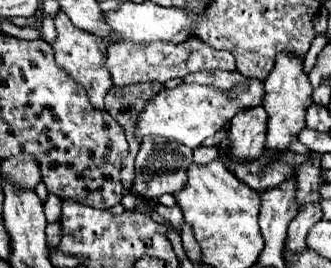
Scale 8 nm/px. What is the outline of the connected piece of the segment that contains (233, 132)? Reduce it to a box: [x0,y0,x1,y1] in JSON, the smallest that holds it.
[227,107,267,161]

